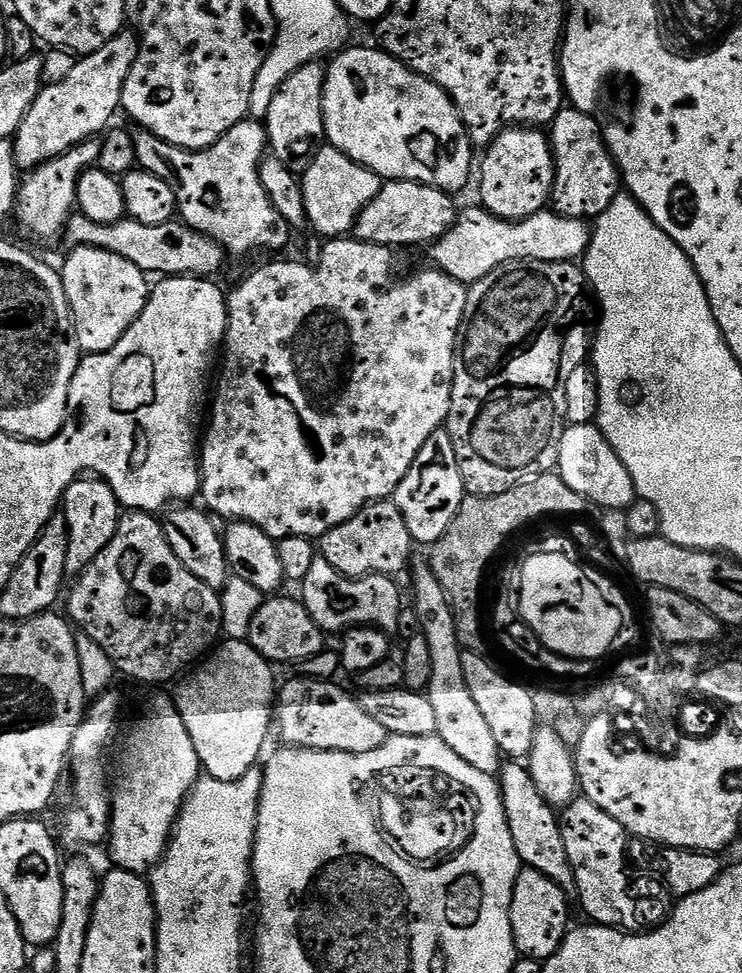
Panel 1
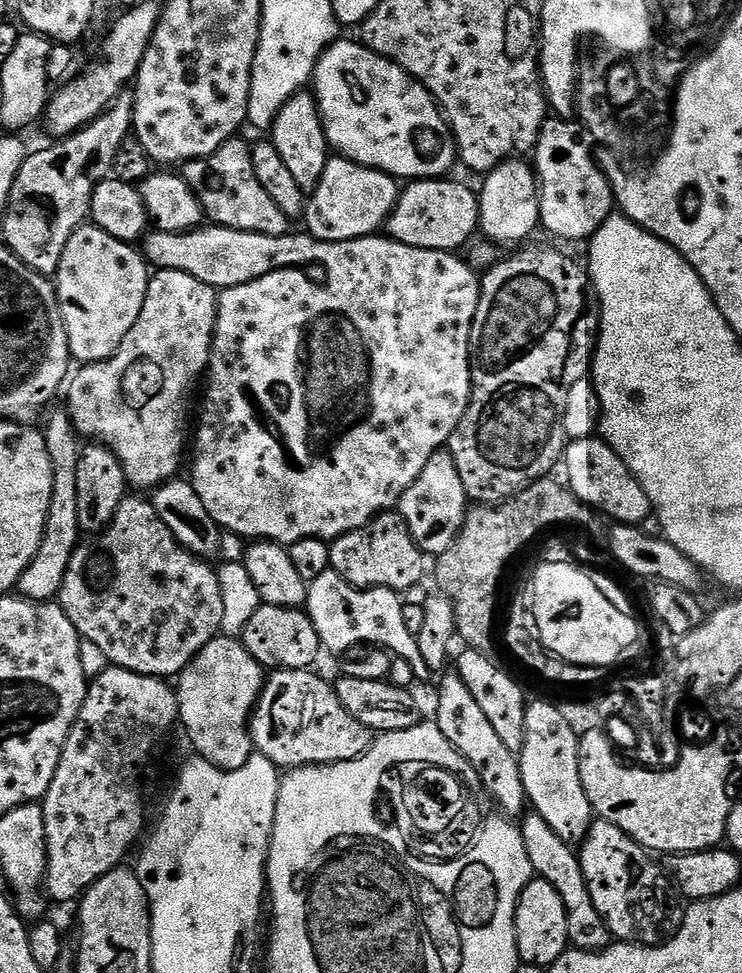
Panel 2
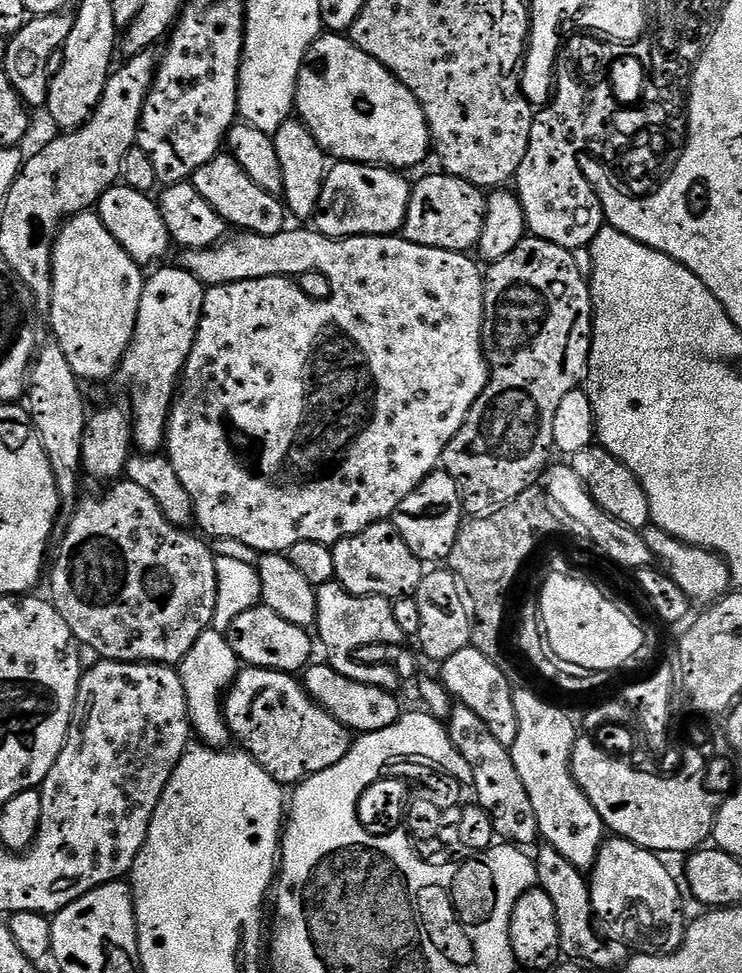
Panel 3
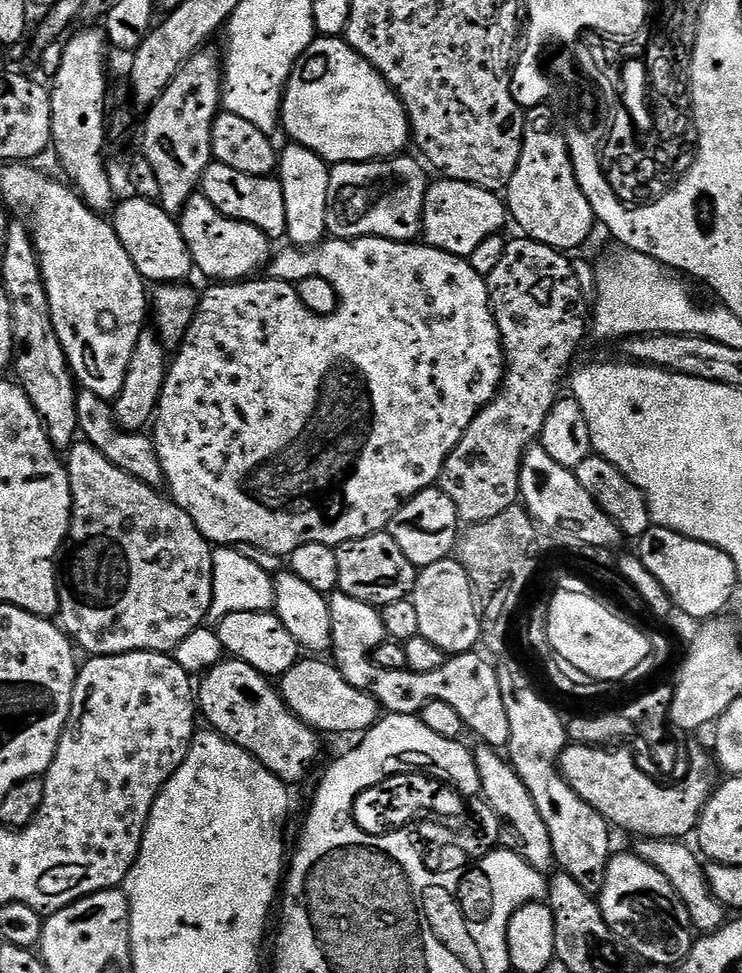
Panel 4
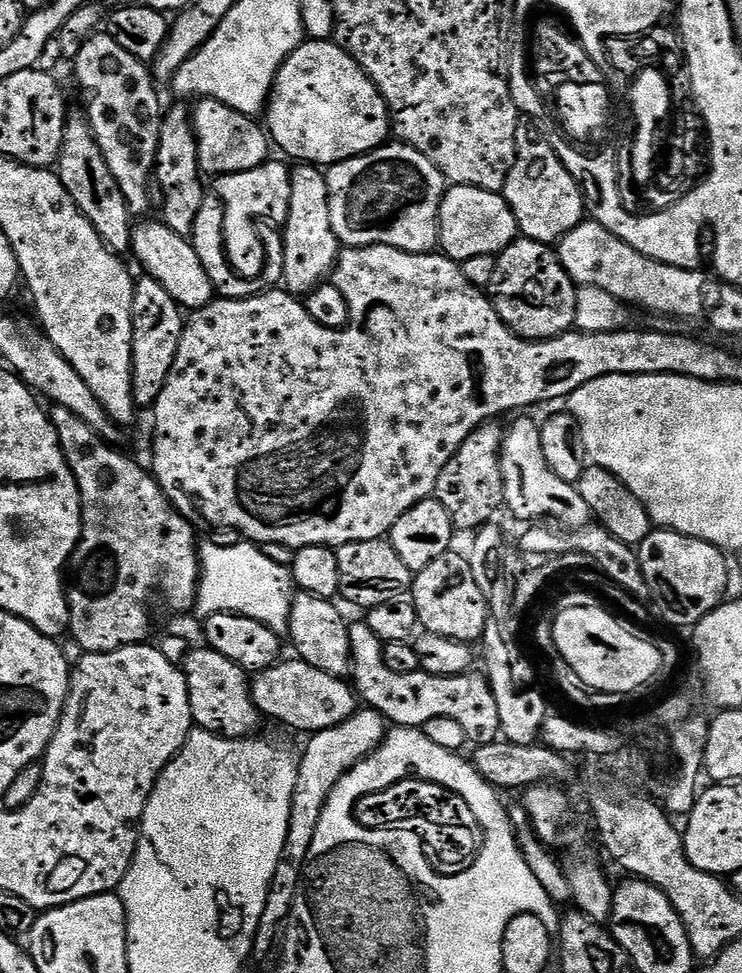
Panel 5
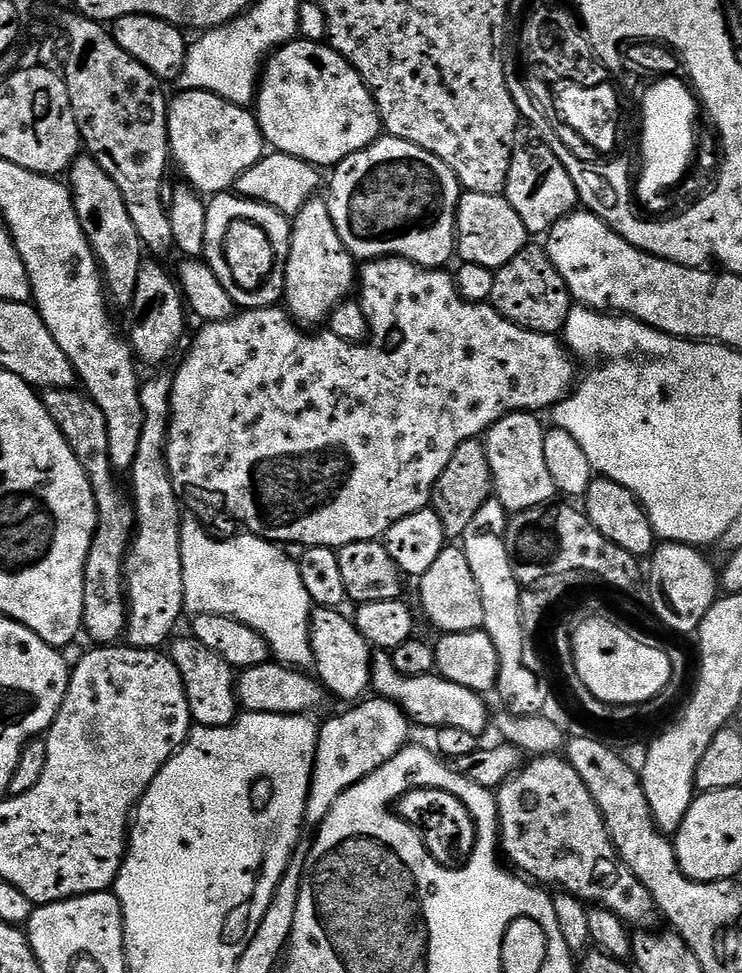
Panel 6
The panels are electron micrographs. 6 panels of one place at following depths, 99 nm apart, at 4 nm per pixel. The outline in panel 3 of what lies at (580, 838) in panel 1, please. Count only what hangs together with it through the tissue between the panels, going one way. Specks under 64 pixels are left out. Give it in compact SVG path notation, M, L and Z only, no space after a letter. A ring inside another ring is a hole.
M619 838L605 839L598 850L596 864L590 870L590 887L592 890L592 910L597 921L600 920L616 936L621 936L636 950L648 954L668 956L676 952L684 941L684 900L680 897L680 888L672 877L672 872L663 864L661 857L655 852L646 850L629 840Z

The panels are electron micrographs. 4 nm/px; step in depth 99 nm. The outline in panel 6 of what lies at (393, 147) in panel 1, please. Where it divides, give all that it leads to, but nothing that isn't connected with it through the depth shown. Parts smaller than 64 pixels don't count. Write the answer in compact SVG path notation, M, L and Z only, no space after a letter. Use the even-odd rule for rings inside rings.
M297 38L267 57L254 113L261 134L275 151L302 158L321 170L331 169L350 154L369 148L382 135L376 103L358 70L319 40Z

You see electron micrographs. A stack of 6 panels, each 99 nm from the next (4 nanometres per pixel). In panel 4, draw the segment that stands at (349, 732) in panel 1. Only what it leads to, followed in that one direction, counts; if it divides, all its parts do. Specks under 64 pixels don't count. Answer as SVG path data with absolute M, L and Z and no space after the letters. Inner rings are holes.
M225 658L199 677L198 712L203 719L204 716L208 719L207 727L211 731L219 732L228 739L229 744L237 744L246 750L259 764L266 766L266 770L273 772L289 786L306 779L312 763L320 756L321 737L288 710L277 685L269 677L254 670L254 666L246 666L246 662L241 660Z

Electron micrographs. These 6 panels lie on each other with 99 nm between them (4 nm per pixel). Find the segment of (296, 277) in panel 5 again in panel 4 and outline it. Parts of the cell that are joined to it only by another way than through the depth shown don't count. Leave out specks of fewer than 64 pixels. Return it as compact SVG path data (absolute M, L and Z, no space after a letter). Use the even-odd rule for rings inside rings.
M285 143L278 156L278 179L282 196L286 198L287 239L298 248L314 248L325 243L328 231L328 195L330 194L330 165L306 146Z

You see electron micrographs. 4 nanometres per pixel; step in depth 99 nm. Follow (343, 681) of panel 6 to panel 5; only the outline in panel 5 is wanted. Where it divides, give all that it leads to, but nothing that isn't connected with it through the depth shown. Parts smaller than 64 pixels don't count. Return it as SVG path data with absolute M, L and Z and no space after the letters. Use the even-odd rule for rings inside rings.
M297 591L292 598L292 609L288 619L287 639L292 639L292 644L296 647L295 655L301 660L305 660L310 666L318 670L326 670L326 674L334 674L341 678L347 677L352 671L351 642L348 634L349 621L344 621L344 616L335 608L332 600L323 600L317 596L311 596L302 591Z

